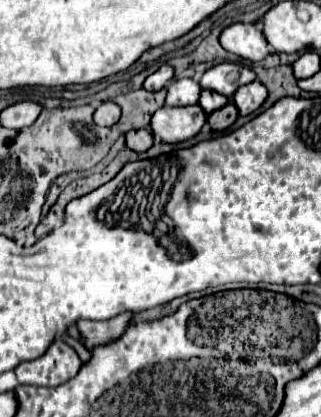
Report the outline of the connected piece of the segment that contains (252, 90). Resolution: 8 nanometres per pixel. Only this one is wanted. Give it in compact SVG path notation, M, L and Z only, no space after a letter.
M255 80L255 82L247 84L247 86L241 86L237 90L237 94L233 96L233 102L235 102L237 110L239 110L239 116L249 116L265 102L265 98L267 98L265 86Z

